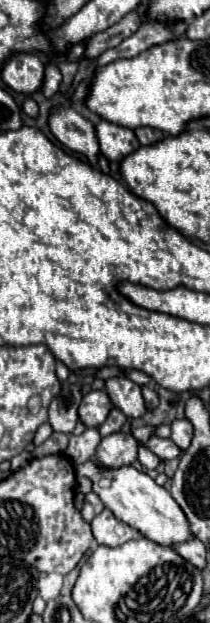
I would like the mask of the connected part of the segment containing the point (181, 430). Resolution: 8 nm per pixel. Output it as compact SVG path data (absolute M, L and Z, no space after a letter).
M173 420L171 422L171 440L181 448L187 450L193 440L193 424L189 420Z

